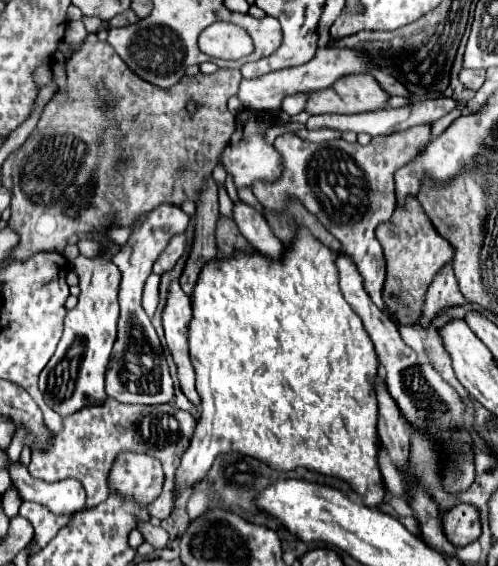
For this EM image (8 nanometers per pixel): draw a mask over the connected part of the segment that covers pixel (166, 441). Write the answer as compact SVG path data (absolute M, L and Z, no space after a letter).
M107 397L103 405L89 405L87 409L79 409L73 417L63 417L63 429L59 433L51 431L51 449L47 453L31 453L29 473L35 479L55 483L67 477L75 477L83 483L87 491L87 509L103 503L111 489L107 485L107 475L115 457L119 453L147 453L161 461L165 483L163 493L147 505L147 511L159 519L167 519L173 511L173 483L175 469L179 467L179 459L187 449L195 429L193 415L167 405L123 405L113 397Z

